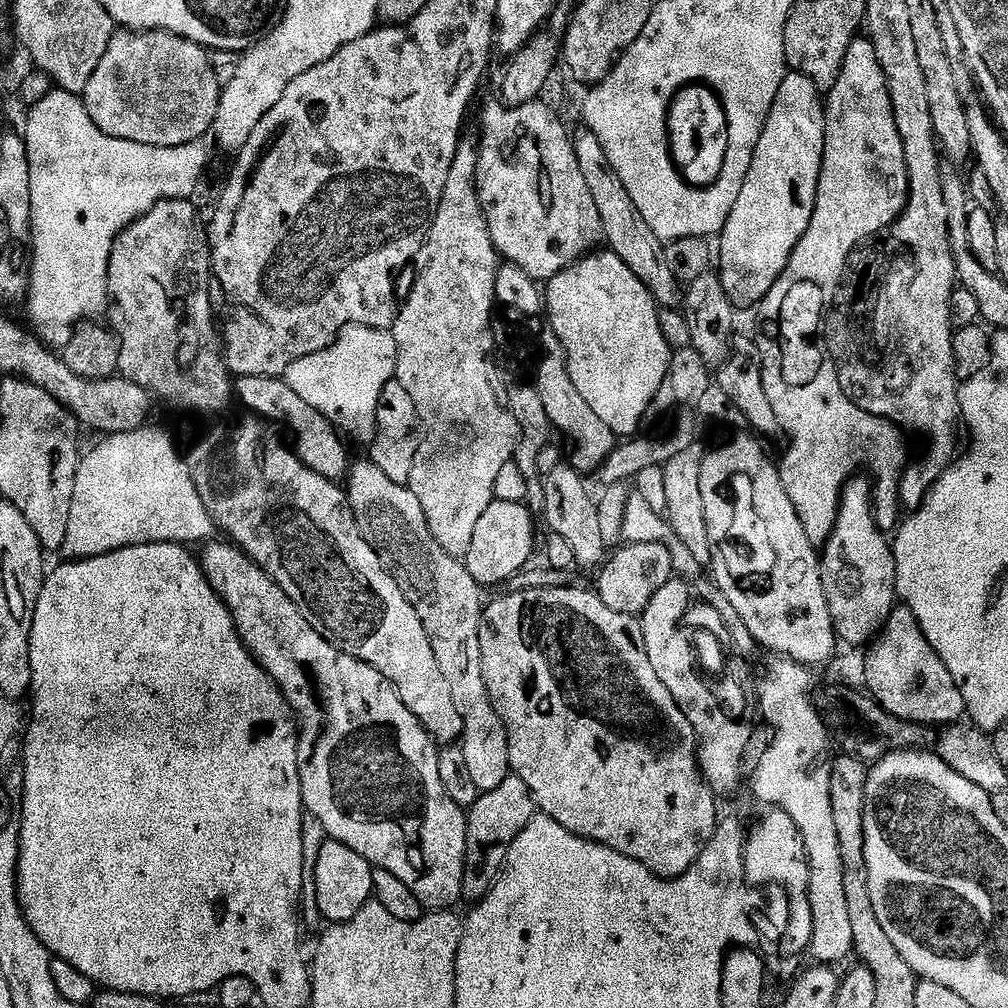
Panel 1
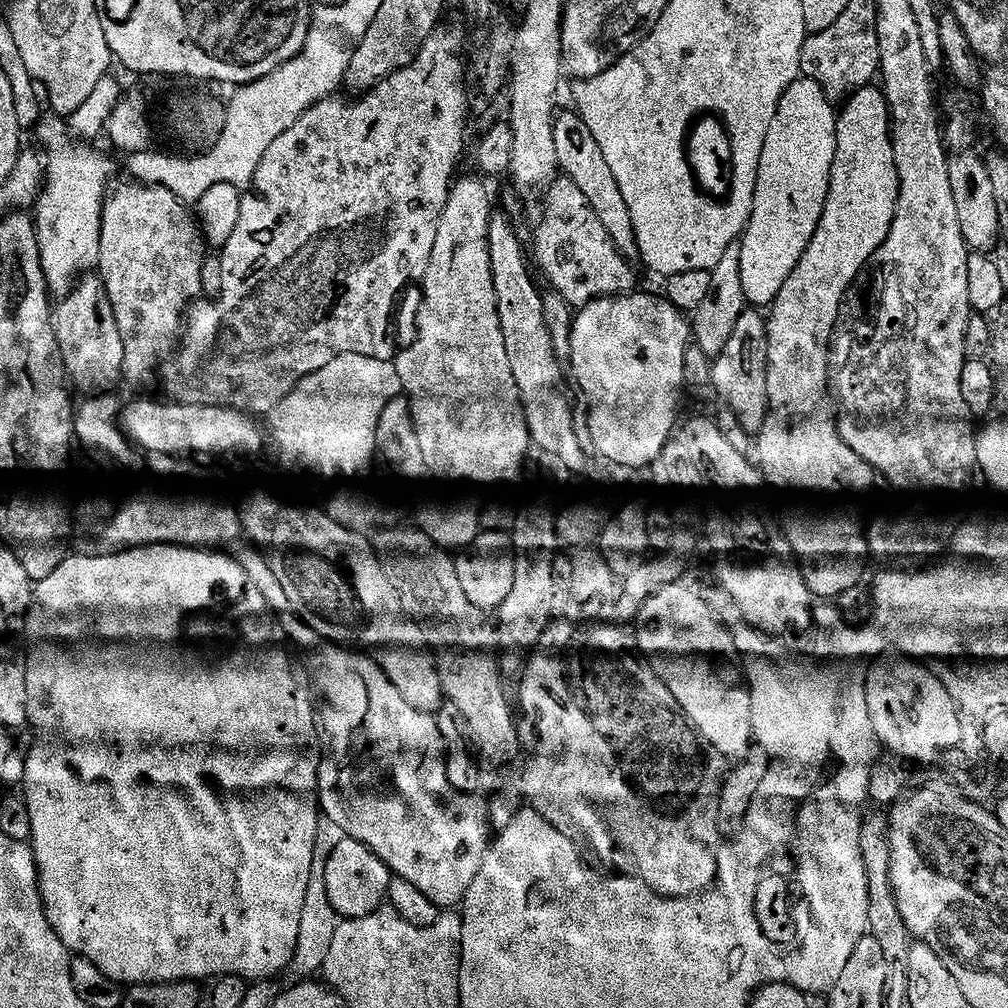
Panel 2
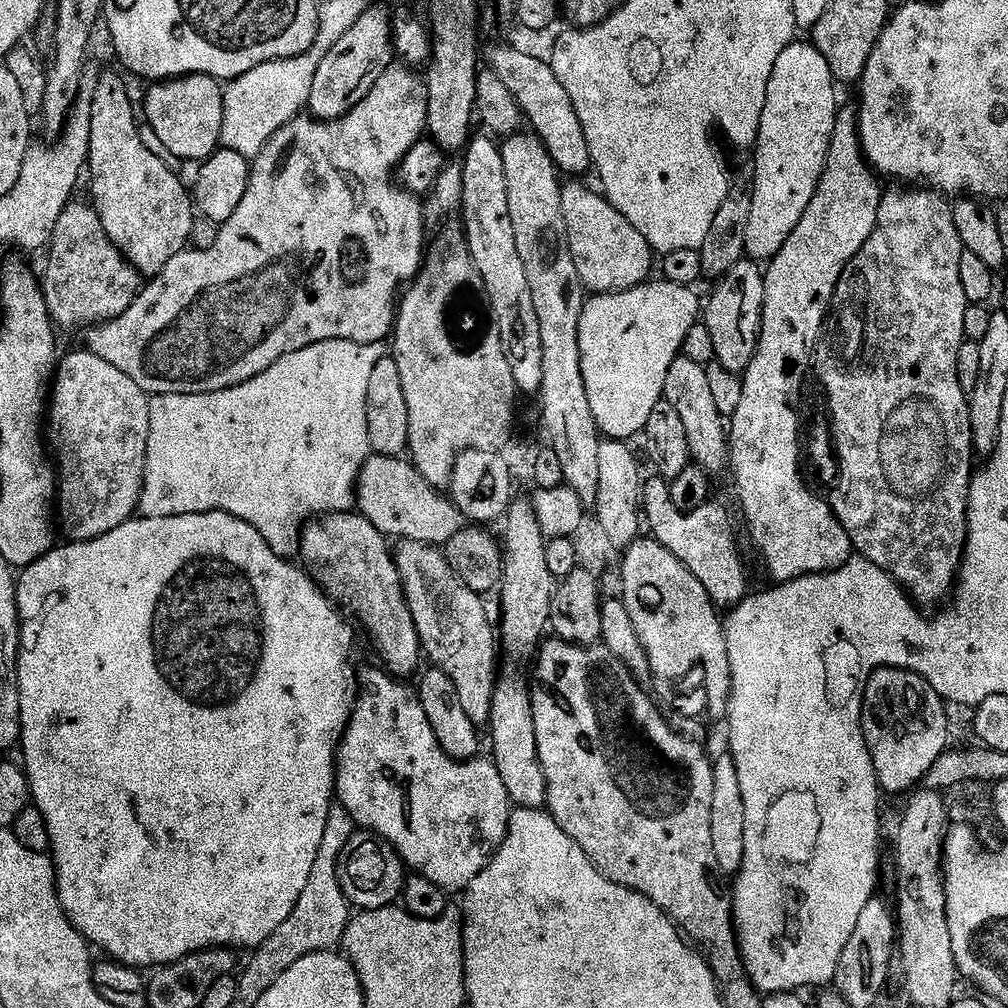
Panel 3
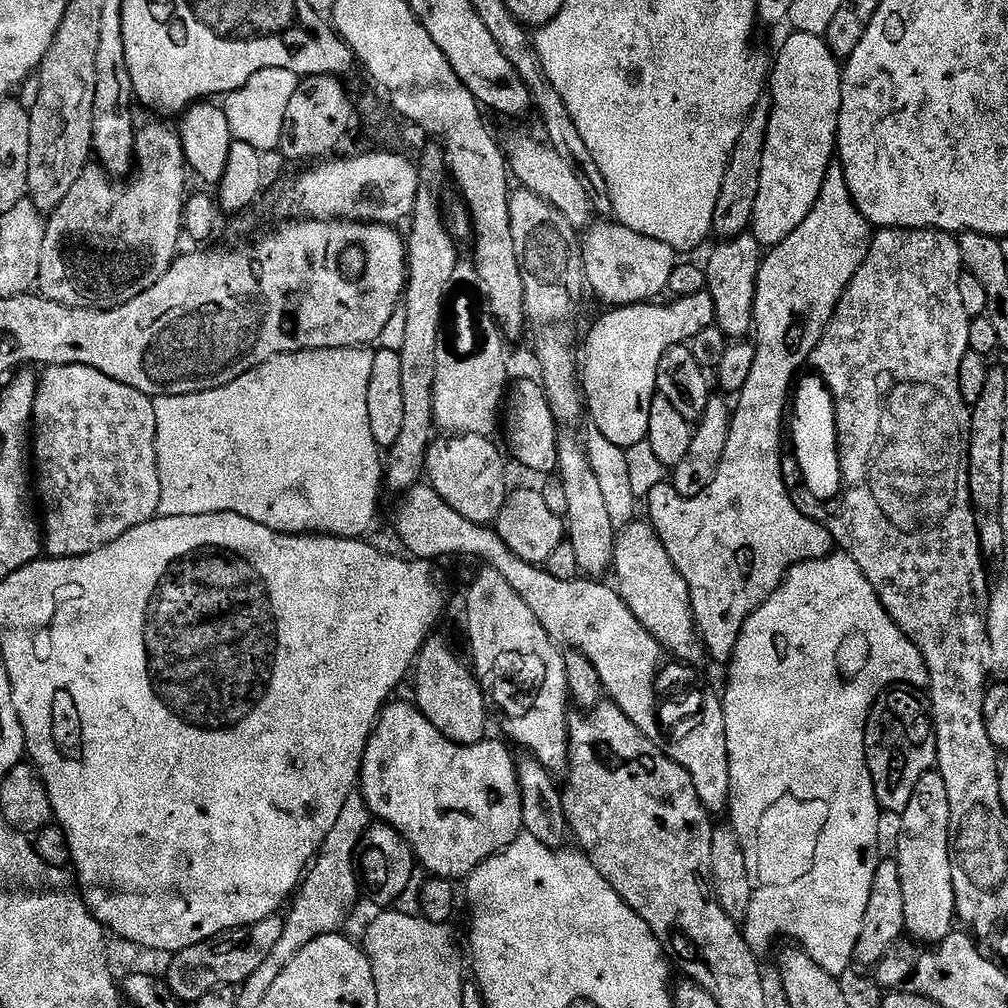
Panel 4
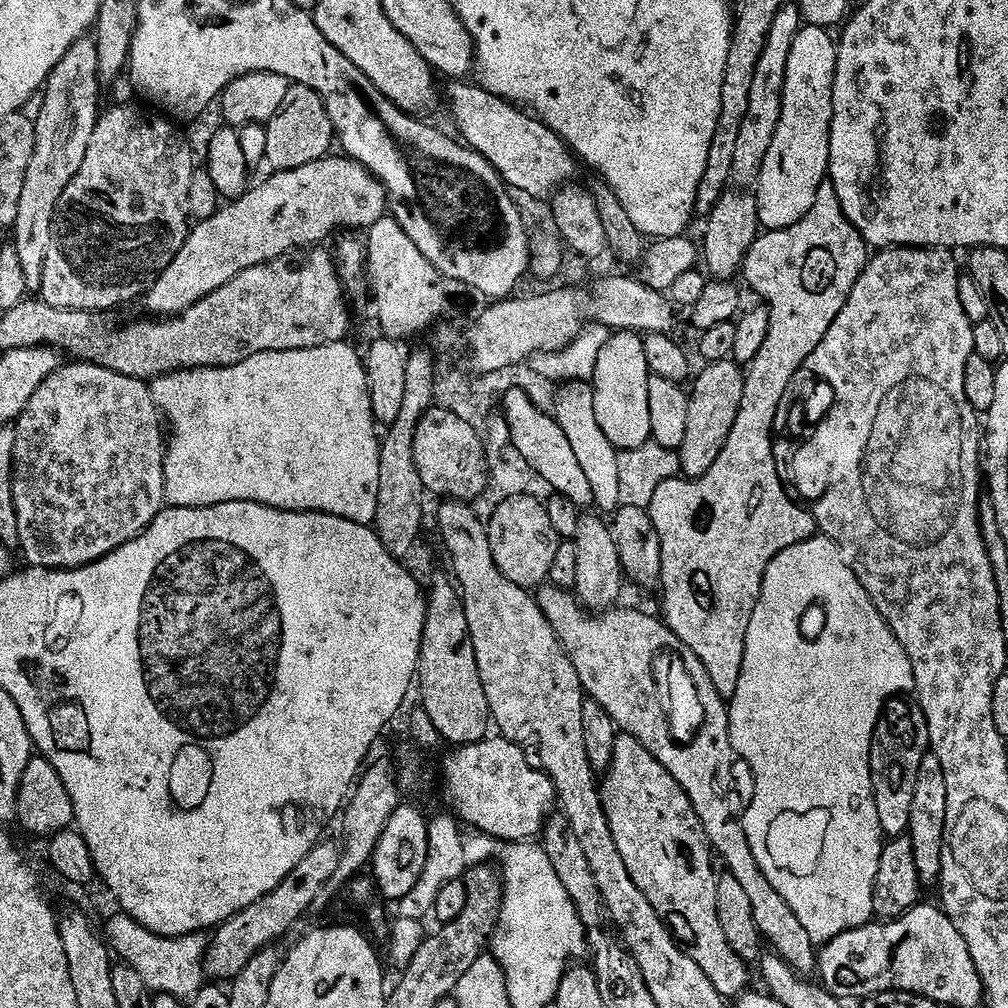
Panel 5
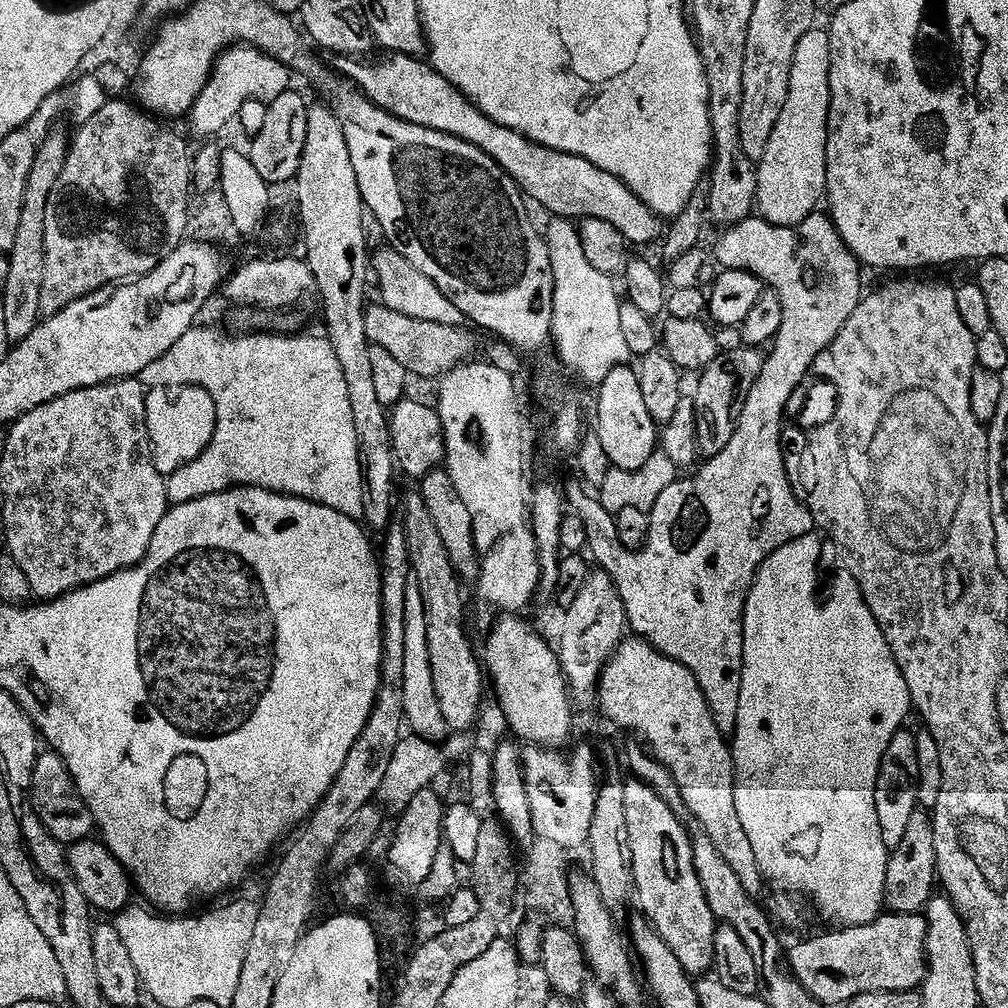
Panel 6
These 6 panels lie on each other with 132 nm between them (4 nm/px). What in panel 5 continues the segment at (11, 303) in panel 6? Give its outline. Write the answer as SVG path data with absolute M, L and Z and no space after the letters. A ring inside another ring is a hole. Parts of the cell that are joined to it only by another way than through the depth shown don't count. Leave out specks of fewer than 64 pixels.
M81 38L66 52L62 62L54 66L42 89L44 101L40 104L40 113L34 116L34 158L30 158L30 166L26 170L26 186L22 186L22 199L18 201L18 218L14 225L14 247L29 293L40 291L42 270L46 270L46 254L50 254L58 198L62 198L62 190L66 190L74 174L78 174L86 158L86 149L90 147L90 138L94 138L96 121L102 115L100 87L98 46L95 39Z

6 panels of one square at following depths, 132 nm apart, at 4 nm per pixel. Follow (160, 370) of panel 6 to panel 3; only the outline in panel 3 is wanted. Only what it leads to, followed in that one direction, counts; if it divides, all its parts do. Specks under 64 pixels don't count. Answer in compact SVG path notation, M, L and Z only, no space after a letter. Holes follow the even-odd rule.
M324 341L286 354L264 373L238 386L214 393L151 397L148 457L139 515L149 520L225 512L250 522L266 538L274 554L295 557L300 533L309 520L357 507L356 479L372 454L368 422L370 374L382 362L384 347L383 343Z

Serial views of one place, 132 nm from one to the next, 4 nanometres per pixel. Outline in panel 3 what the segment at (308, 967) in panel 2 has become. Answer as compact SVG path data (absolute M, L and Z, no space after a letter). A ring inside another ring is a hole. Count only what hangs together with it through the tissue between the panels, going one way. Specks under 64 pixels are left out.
M334 806L330 810L326 818L326 834L322 834L322 846L318 846L318 858L314 858L314 867L310 869L310 879L306 881L306 890L302 890L302 898L298 898L298 906L294 906L290 918L286 918L286 922L282 922L282 926L278 926L278 930L274 930L274 934L270 934L270 938L266 938L266 942L260 945L258 951L253 955L257 956L252 960L253 969L251 968L251 971L262 986L269 987L275 980L282 978L282 974L290 970L290 966L294 966L298 958L306 958L306 954L315 952L331 952L343 945L350 919L350 905L348 899L344 897L344 891L338 878L338 862L346 842L350 842L352 833L357 831L357 828L358 825L352 820L352 815L344 808Z

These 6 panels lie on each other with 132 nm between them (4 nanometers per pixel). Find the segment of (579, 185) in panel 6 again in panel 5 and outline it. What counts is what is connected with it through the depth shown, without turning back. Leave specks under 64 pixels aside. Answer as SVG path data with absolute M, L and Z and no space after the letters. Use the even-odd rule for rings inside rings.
M468 82L449 83L452 85L448 92L446 88L446 104L448 100L452 120L460 131L459 139L486 158L509 189L548 198L575 177L572 175L578 165L577 157L555 130L523 107L490 94L483 86L464 83Z

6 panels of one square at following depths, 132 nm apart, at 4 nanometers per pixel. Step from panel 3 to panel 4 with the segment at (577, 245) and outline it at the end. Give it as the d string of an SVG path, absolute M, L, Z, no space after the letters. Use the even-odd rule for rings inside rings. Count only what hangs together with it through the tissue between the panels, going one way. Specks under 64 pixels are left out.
M596 222L583 233L582 247L584 249L584 278L589 289L592 288L608 303L608 306L627 306L655 301L668 292L670 274L674 274L678 263L676 249L666 246L666 242L646 238L625 224L619 222Z

